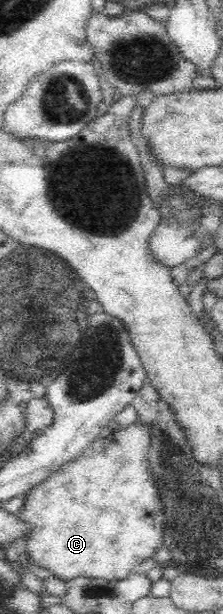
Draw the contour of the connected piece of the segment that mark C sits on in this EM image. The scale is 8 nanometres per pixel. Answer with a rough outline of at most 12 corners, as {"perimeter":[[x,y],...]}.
{"perimeter":[[140,419],[25,495],[22,546],[62,581],[120,581],[166,515]]}

